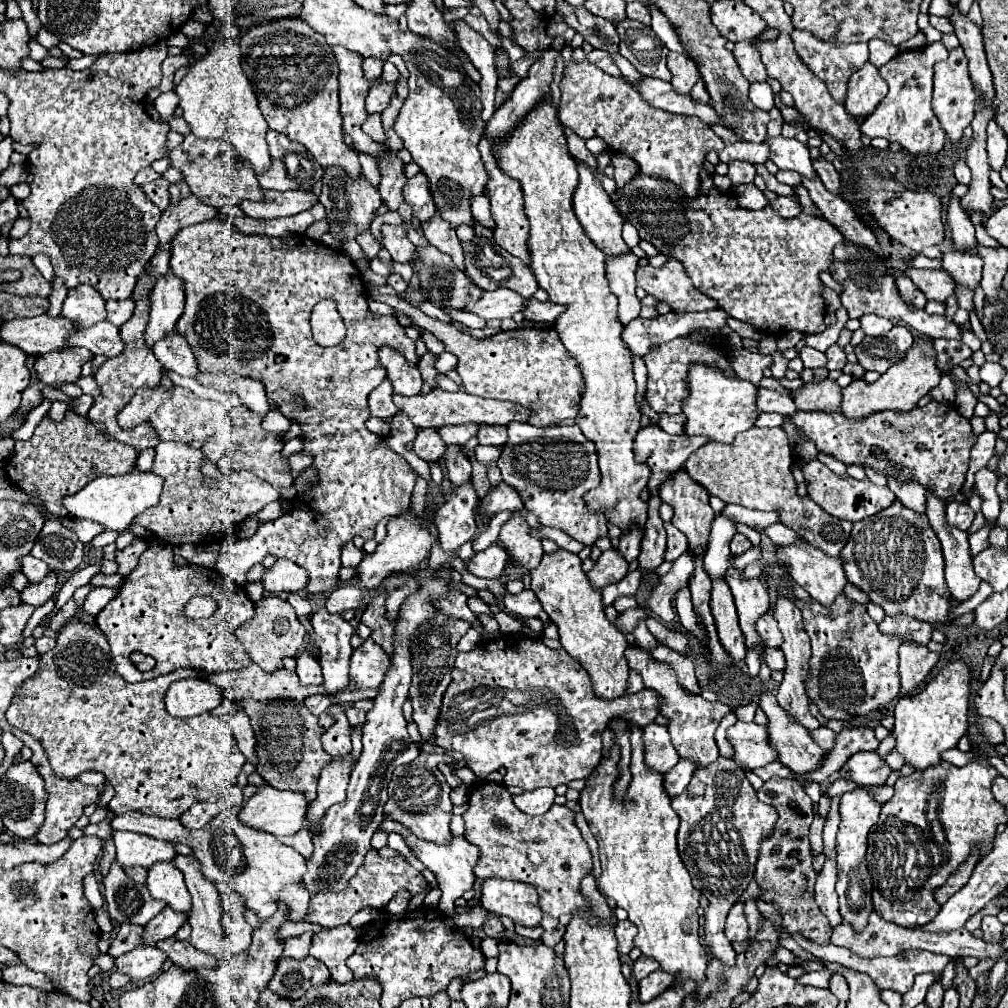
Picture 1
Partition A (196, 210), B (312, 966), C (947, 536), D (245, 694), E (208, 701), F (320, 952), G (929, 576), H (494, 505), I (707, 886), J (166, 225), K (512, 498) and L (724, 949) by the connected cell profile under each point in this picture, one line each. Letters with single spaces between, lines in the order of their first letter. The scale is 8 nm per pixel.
A J
B
C
D
E
F
G
H K
I L

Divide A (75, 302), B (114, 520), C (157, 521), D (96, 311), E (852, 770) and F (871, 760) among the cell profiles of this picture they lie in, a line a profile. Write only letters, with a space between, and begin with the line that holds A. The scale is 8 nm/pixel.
A D
B
C
E F

